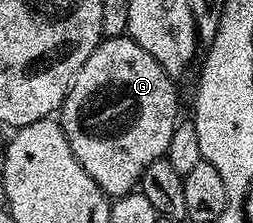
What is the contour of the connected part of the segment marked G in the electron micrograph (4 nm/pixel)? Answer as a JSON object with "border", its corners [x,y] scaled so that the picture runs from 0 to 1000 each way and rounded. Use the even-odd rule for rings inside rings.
{"border":[[[510,161],[411,170],[304,323],[225,498],[225,543],[273,628],[273,664],[289,664],[289,700],[304,700],[320,753],[368,789],[427,892],[451,897],[486,870],[522,865],[549,830],[565,758],[656,695],[668,628],[684,628],[684,592],[711,525],[692,386],[696,372],[660,336],[652,305],[636,305],[636,287],[621,287],[621,269],[605,269],[605,251],[589,251],[589,233],[573,233],[573,215],[557,215],[557,197]]]}

